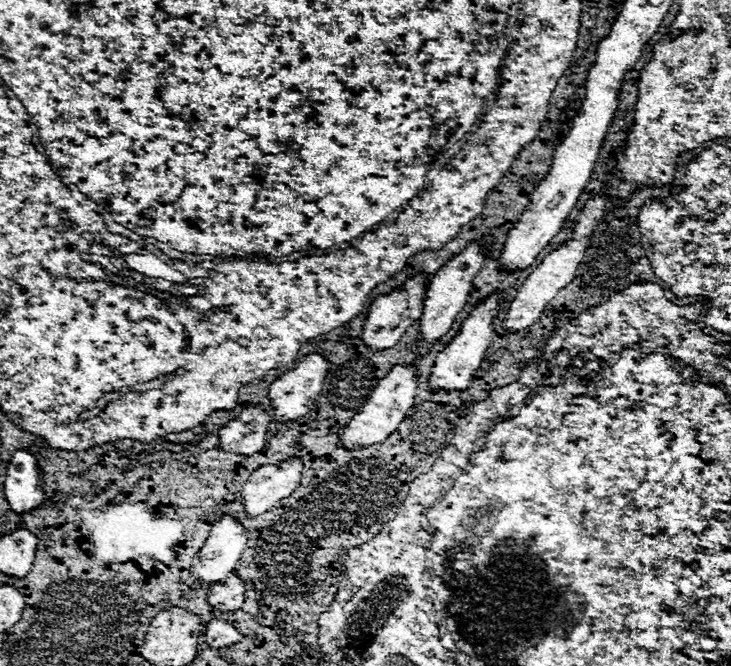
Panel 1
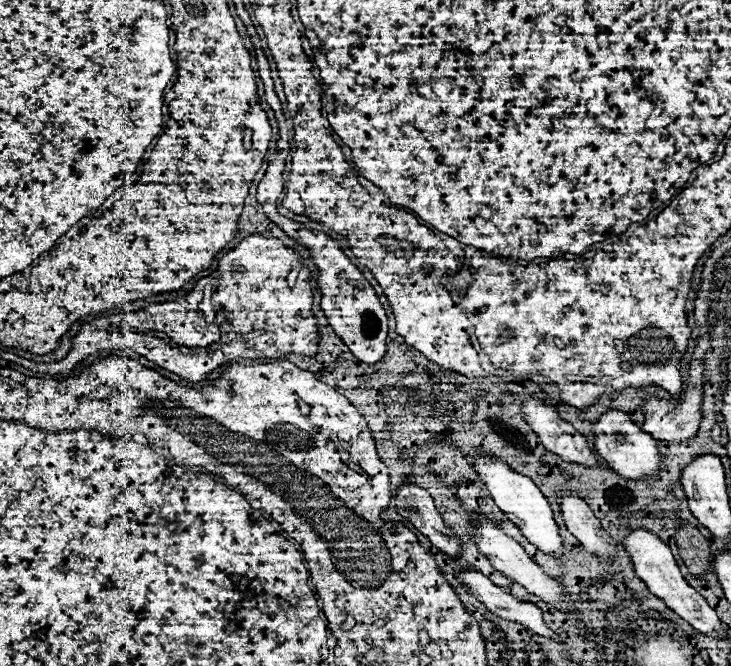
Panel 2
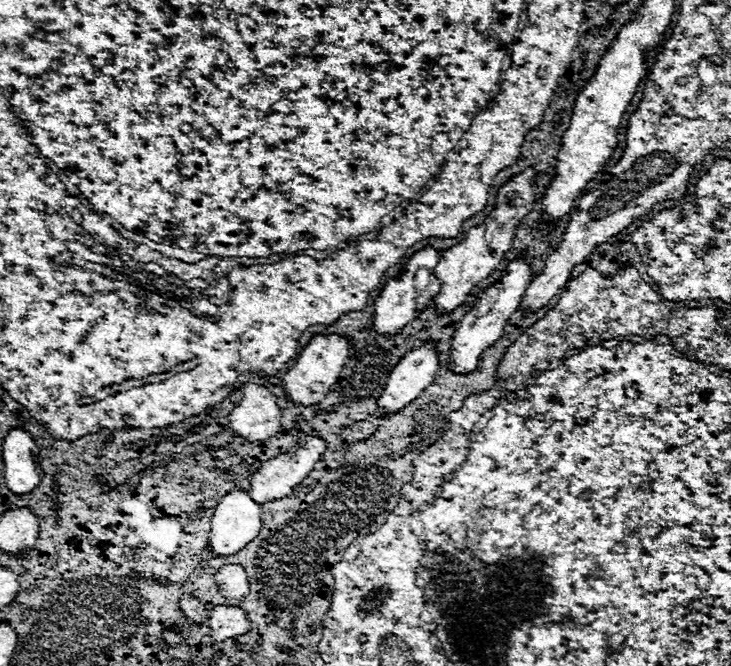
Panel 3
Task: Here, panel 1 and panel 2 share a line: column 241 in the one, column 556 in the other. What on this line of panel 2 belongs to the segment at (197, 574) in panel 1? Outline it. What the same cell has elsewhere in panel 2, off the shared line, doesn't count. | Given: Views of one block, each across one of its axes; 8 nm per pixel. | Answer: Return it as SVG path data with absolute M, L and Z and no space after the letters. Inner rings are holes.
M478 456L474 462L474 468L478 472L478 476L484 480L484 484L488 484L488 490L496 502L496 506L508 516L508 520L512 520L516 524L516 528L522 530L522 534L528 538L530 544L534 544L538 550L542 550L548 556L556 556L564 550L560 532L558 532L558 524L554 522L554 512L546 500L546 496L538 490L538 486L528 478L528 476L520 476L516 472L512 472L512 468L508 468L508 464L504 464L502 460L492 460L488 456Z

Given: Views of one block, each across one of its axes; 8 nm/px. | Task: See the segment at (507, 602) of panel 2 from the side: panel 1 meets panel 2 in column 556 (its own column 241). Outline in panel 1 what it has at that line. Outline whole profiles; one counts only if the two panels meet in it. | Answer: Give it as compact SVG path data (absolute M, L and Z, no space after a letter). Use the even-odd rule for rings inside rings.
M212 620L204 632L204 642L210 648L226 648L240 640L242 640L242 634L226 620Z

